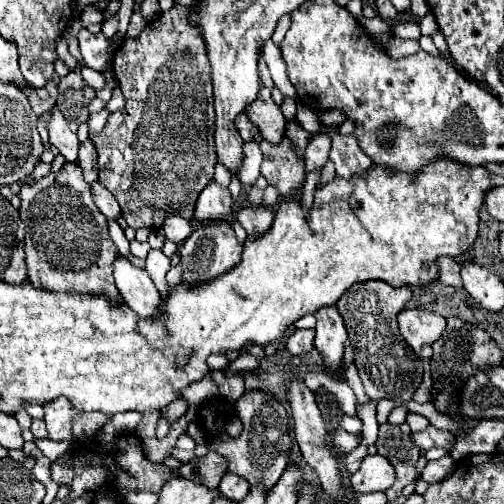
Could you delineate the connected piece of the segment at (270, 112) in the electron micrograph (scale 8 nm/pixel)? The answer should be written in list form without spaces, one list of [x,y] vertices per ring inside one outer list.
[[[263,51],[259,54],[258,70],[262,80],[262,90],[256,96],[256,100],[246,106],[244,112],[256,124],[256,128],[262,134],[264,140],[268,140],[268,142],[280,142],[280,138],[284,136],[286,118],[284,118],[280,106],[272,100],[271,93],[274,83],[263,58]]]

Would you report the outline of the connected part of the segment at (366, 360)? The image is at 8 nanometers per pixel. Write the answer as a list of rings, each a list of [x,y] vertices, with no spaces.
[[[366,280],[354,284],[336,304],[346,322],[348,338],[354,348],[354,364],[372,400],[380,398],[410,400],[414,390],[422,382],[422,364],[418,360],[418,354],[412,348],[408,348],[404,338],[400,338],[396,324],[396,316],[410,300],[410,296],[412,296],[410,286],[396,288],[382,280]]]

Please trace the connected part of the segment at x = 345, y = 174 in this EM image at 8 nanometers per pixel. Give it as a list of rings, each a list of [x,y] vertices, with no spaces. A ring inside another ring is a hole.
[[[332,134],[330,160],[336,166],[336,174],[342,178],[350,178],[352,174],[360,174],[370,168],[372,160],[360,150],[354,134]]]

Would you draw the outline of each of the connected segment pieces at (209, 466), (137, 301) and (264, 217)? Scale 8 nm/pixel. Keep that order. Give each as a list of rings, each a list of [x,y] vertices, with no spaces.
[[[208,452],[204,458],[194,458],[192,462],[180,466],[182,478],[188,478],[196,484],[204,484],[208,488],[216,488],[224,472],[228,472],[228,462],[218,452]]]
[[[126,256],[114,260],[114,280],[122,300],[138,314],[152,316],[160,304],[160,294],[144,268],[134,266]]]
[[[264,204],[262,206],[244,206],[244,208],[240,208],[236,218],[246,228],[248,234],[258,234],[258,232],[268,230],[268,226],[272,224],[274,212],[272,212],[272,208],[268,208]]]

